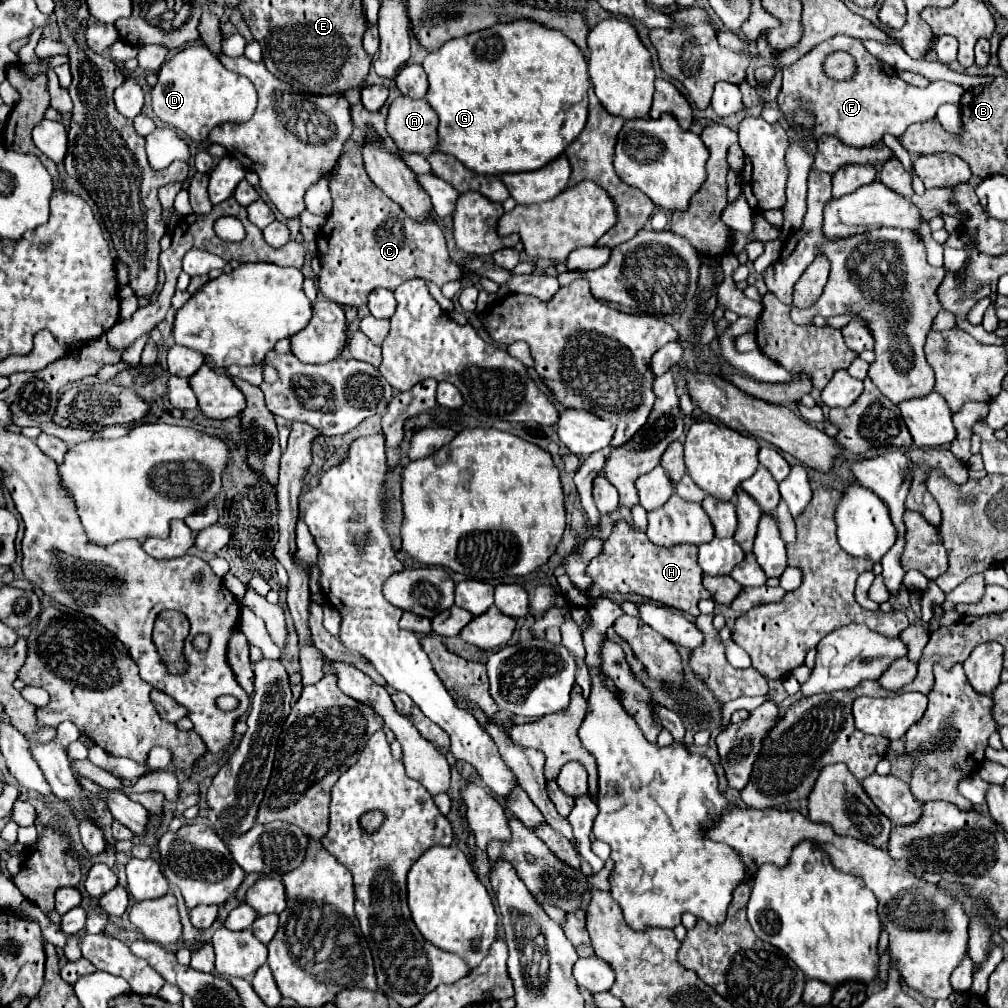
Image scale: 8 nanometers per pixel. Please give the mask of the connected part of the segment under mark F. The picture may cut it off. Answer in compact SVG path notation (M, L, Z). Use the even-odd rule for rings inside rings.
M836 35L832 37L830 41L824 41L820 45L816 45L812 51L808 51L804 57L800 57L798 61L794 61L792 65L786 65L784 67L784 81L782 81L782 91L778 95L778 107L790 115L794 109L810 109L814 111L816 115L816 129L814 131L804 131L802 127L794 125L792 127L800 133L804 133L806 137L820 137L824 133L828 135L836 135L840 137L846 145L854 145L854 147L870 147L874 145L876 141L880 141L884 137L884 133L890 133L894 137L900 137L912 123L920 123L920 121L926 121L926 119L932 119L936 115L936 109L944 103L954 103L958 105L960 103L960 97L962 97L964 89L960 85L954 85L954 83L946 83L946 81L934 81L930 83L928 87L924 89L918 89L918 87L912 87L908 83L904 83L902 79L898 79L896 71L894 69L884 69L884 65L872 57L860 39L852 39L852 37L844 37L844 35ZM834 51L846 51L854 57L854 63L856 63L856 73L852 79L848 81L834 81L830 77L826 77L824 73L824 59L834 53Z

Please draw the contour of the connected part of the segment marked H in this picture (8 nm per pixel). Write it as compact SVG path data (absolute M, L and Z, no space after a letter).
M618 521L614 525L612 535L604 543L604 549L598 557L590 561L590 577L594 585L590 587L590 595L606 595L606 593L636 593L646 599L654 599L668 607L680 609L694 617L700 615L698 601L708 599L710 595L702 587L702 569L698 567L698 547L696 545L674 545L674 547L658 547L648 541L644 531L632 529L626 521Z

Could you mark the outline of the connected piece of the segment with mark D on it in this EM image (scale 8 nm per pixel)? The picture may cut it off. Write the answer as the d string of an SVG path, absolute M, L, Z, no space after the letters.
M190 45L174 53L156 75L158 83L150 91L156 117L180 129L196 143L206 141L216 125L226 121L246 121L256 109L256 89L252 81L228 71L206 45Z

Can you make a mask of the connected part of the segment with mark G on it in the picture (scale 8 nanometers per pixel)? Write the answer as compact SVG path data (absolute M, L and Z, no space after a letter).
M520 19L520 21L514 21L514 23L498 23L498 25L490 27L490 29L478 31L478 33L470 33L470 35L464 35L464 37L458 37L458 39L450 39L450 41L446 41L442 45L440 51L434 51L434 53L426 55L422 67L424 67L428 79L426 101L430 103L430 107L440 117L436 151L454 155L458 161L462 161L474 173L480 173L480 175L502 175L502 173L520 173L520 171L542 169L550 161L558 159L564 153L564 149L572 141L576 141L576 137L584 129L584 123L586 123L586 117L588 117L588 95L586 95L586 91L588 91L588 85L590 85L586 57L582 55L582 51L564 33L554 31L554 29L546 29L540 23Z

